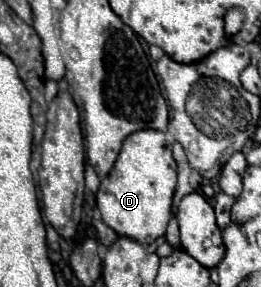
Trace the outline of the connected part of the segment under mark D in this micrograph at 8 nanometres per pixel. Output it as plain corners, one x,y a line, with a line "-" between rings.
138,129
124,139
114,167
100,181
96,201
104,221
118,235
128,235
148,245
166,233
166,225
172,219
174,191
176,161
172,159
166,135
158,129

